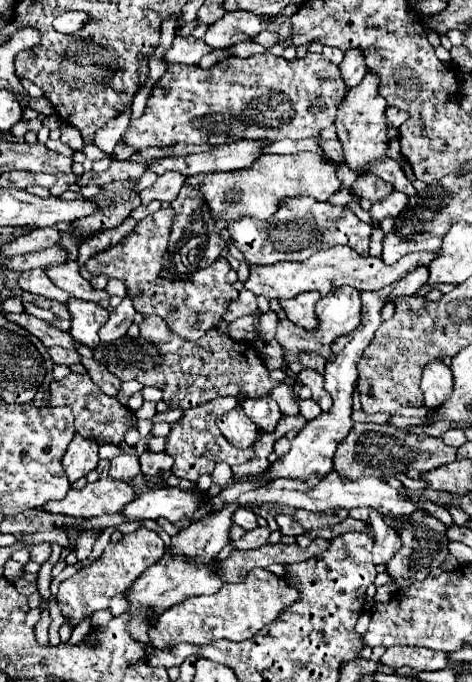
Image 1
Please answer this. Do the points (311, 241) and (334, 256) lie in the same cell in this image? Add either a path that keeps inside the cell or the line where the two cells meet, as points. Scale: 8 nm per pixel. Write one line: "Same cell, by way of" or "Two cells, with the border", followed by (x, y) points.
Two cells, with the border (251, 264), (272, 265), (281, 261), (305, 262), (316, 252), (337, 245), (352, 247), (363, 257), (370, 256)

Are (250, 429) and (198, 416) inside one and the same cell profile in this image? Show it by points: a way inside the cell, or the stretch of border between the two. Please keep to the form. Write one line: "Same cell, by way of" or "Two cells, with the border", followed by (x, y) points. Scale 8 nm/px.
Two cells, with the border (240, 402), (234, 409), (221, 415), (217, 419), (217, 425), (223, 437), (232, 446), (240, 450), (250, 450), (253, 447)

